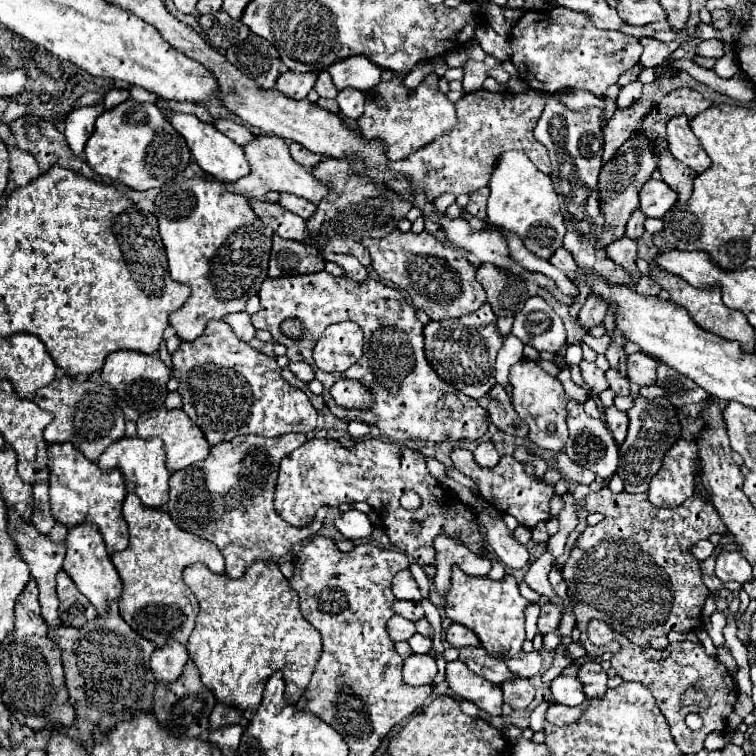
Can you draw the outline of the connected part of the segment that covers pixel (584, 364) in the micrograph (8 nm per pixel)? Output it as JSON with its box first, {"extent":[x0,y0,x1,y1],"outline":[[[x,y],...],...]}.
{"extent":[580,359,608,397],"outline":[[[582,359],[582,361],[580,361],[580,371],[582,371],[582,379],[584,379],[584,383],[588,385],[590,397],[600,395],[604,389],[608,389],[608,385],[606,385],[606,377],[604,377],[604,371],[600,371],[594,363]]]}

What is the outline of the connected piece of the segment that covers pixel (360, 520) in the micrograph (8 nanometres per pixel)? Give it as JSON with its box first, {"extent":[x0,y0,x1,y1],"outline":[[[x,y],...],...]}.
{"extent":[334,509,372,539],"outline":[[[356,509],[344,511],[342,515],[338,515],[334,519],[334,527],[346,537],[346,539],[364,539],[370,537],[372,533],[372,523],[368,521],[368,517]]]}

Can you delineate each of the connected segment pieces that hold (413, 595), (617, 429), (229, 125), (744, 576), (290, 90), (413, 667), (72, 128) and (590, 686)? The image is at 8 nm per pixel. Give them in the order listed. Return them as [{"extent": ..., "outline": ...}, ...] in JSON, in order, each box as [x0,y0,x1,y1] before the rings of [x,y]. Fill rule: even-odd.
[{"extent":[392,569,420,601],"outline":[[[402,569],[398,575],[392,579],[392,593],[396,599],[410,599],[410,601],[420,601],[420,589],[410,573],[410,569]]]},{"extent":[604,405,628,445],"outline":[[[614,405],[612,407],[606,407],[604,411],[604,417],[606,417],[606,423],[608,423],[608,429],[612,431],[616,443],[620,445],[624,439],[626,439],[626,429],[628,429],[628,415],[620,409],[616,409]]]},{"extent":[214,119,254,147],"outline":[[[222,119],[222,121],[216,121],[214,127],[216,127],[218,131],[222,131],[226,137],[230,137],[234,143],[238,143],[240,147],[248,145],[248,143],[254,139],[254,135],[250,133],[248,127],[238,125],[238,123],[234,123],[234,121],[224,121],[224,119]]]},{"extent":[716,551,752,583],"outline":[[[722,551],[716,559],[716,577],[720,581],[738,581],[746,583],[752,581],[752,569],[750,563],[738,553],[738,551]]]},{"extent":[276,71,318,99],"outline":[[[286,71],[278,77],[276,89],[280,93],[284,93],[290,99],[304,99],[308,95],[308,91],[314,87],[318,79],[318,73],[294,73],[294,71]]]},{"extent":[404,655,436,685],"outline":[[[410,655],[404,659],[404,681],[408,685],[432,685],[436,677],[436,661],[430,655]]]},{"extent":[64,105,104,155],"outline":[[[102,105],[78,107],[72,111],[72,115],[64,119],[64,135],[74,155],[80,155],[84,151],[84,145],[94,131],[94,121],[102,111],[104,111]]]},{"extent":[578,661,606,697],"outline":[[[588,661],[580,667],[578,671],[578,679],[584,683],[584,693],[586,697],[602,697],[606,693],[606,671],[600,667],[600,663],[594,663],[594,661]]]}]

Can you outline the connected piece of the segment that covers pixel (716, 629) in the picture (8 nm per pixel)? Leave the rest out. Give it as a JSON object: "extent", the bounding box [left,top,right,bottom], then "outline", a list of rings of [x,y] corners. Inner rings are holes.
{"extent":[704,611,726,647],"outline":[[[716,611],[716,613],[710,617],[710,625],[704,627],[704,629],[708,631],[708,635],[712,637],[712,641],[714,641],[716,647],[726,647],[724,637],[722,637],[722,627],[724,627],[724,613],[720,613],[720,611]]]}

